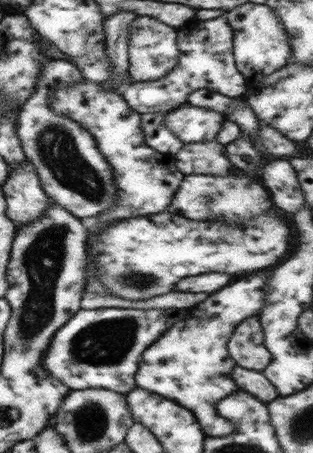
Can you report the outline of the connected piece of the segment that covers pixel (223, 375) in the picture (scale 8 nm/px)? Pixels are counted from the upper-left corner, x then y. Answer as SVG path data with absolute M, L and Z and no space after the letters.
M272 271L256 273L216 291L196 305L188 319L175 323L142 353L135 373L136 385L189 409L205 436L224 437L235 430L234 422L222 417L217 410L219 401L238 389L231 376L237 363L230 357L227 345L236 326L248 317L257 316L264 307L264 285L270 273Z

